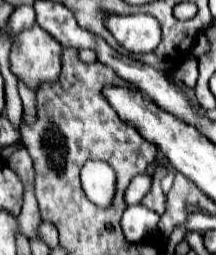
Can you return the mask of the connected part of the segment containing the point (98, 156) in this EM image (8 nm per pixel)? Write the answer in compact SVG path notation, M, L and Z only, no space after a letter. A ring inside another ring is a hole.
M64 49L62 71L60 71L58 81L42 83L36 91L36 111L38 111L36 121L32 125L26 125L26 123L20 125L22 143L28 149L34 161L34 169L36 169L36 199L40 203L40 217L42 221L52 223L56 229L58 229L58 217L122 217L122 213L126 211L124 195L126 195L130 179L138 173L144 173L156 161L158 147L146 141L130 123L118 117L118 113L102 97L102 89L106 87L126 87L130 91L138 91L134 89L134 85L126 85L126 81L122 81L112 69L106 69L106 65L98 65L98 61L82 63L78 59L76 49ZM90 160L106 161L108 165L112 165L112 169L118 175L118 193L110 209L102 209L90 203L80 187L80 169Z

